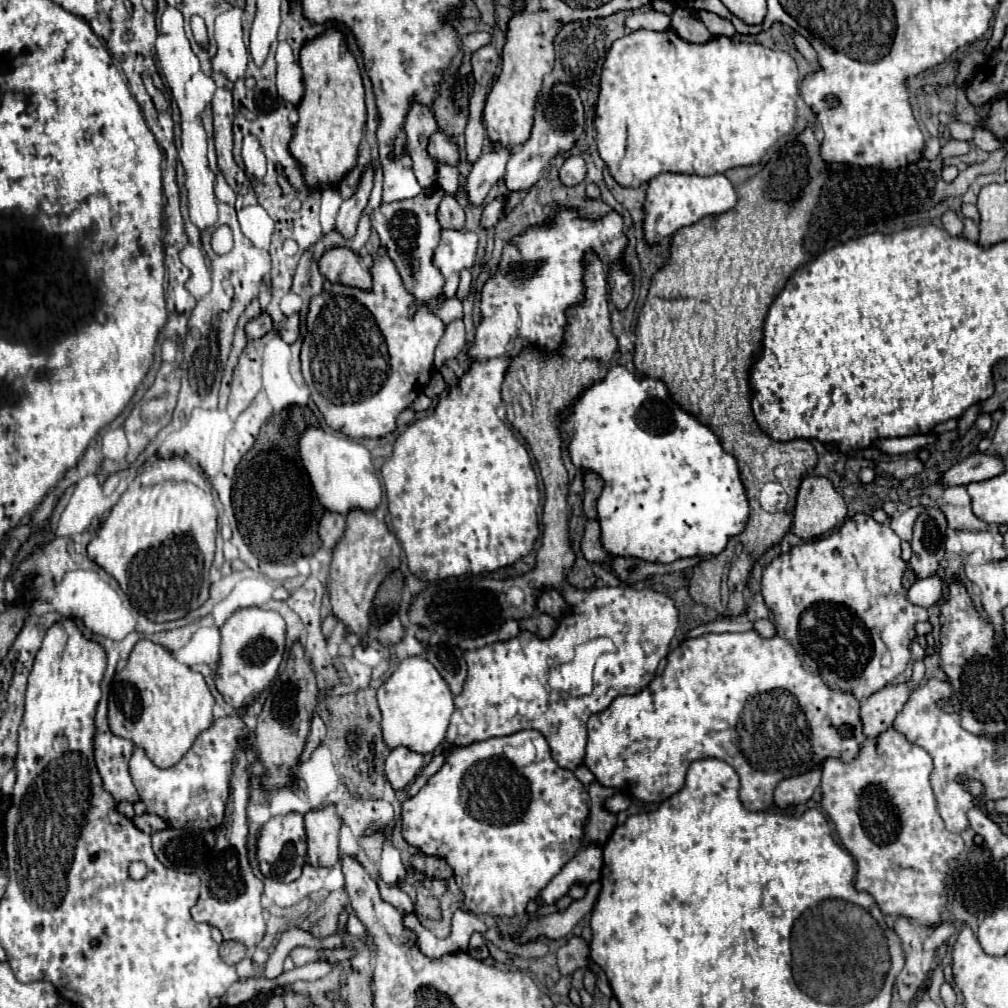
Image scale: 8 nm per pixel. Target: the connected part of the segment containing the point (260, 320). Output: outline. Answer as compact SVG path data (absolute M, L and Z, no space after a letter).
M261 312L259 316L255 316L255 318L251 318L251 320L247 322L245 332L247 332L249 338L261 338L263 334L267 334L267 332L271 330L271 326L273 326L271 316L269 316L267 312Z

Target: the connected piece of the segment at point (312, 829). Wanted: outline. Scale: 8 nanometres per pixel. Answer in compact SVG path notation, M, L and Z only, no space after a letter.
M325 806L305 814L307 856L313 866L333 866L339 858L339 826L341 820L335 806Z

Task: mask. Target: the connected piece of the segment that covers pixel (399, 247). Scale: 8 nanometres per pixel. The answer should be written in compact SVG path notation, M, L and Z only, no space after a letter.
M425 188L415 198L389 202L389 204L383 202L379 208L375 208L371 212L371 224L377 230L381 244L387 246L389 256L395 262L405 286L409 286L409 292L413 292L417 300L429 302L433 306L433 310L437 312L437 316L445 324L449 324L453 320L463 318L463 306L457 298L449 298L443 304L437 304L439 296L441 296L443 278L441 278L441 272L431 264L431 256L437 246L437 238L441 234L441 226L435 218L435 212L437 212L437 206L443 196L445 196L445 192L441 188L437 188L437 192L433 188Z

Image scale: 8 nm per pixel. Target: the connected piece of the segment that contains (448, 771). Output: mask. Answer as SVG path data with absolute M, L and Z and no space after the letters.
M528 729L522 730L514 735L503 736L503 738L489 738L483 742L475 742L469 746L461 746L461 748L451 748L443 768L433 774L429 778L429 782L411 798L407 798L401 806L401 818L403 818L403 838L419 848L421 852L425 852L427 856L439 856L445 858L447 864L455 870L455 880L457 886L463 890L465 894L465 908L473 914L493 914L493 916L519 916L525 912L527 904L539 894L541 888L545 888L545 884L557 876L563 866L579 852L581 848L581 838L583 838L583 826L589 814L589 794L587 788L581 786L581 782L577 782L577 778L573 776L573 772L563 770L557 766L557 762L551 758L549 746L543 738L541 732Z

